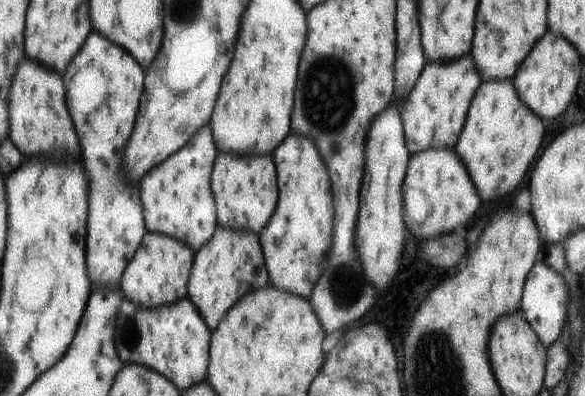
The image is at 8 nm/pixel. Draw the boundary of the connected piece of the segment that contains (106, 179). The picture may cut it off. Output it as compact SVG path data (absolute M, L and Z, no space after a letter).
M91 31L91 35L85 39L85 47L81 47L65 69L63 79L67 87L67 107L77 127L85 167L91 179L87 277L92 285L109 287L120 283L123 272L148 232L137 183L125 183L119 173L123 147L133 131L139 99L143 95L144 68L129 51L115 47L115 43L111 43L105 35L99 35L99 31Z

